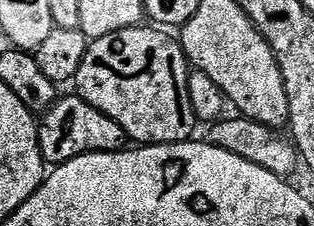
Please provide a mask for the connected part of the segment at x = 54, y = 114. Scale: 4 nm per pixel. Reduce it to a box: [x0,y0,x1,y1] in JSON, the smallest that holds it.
[39,93,126,165]

